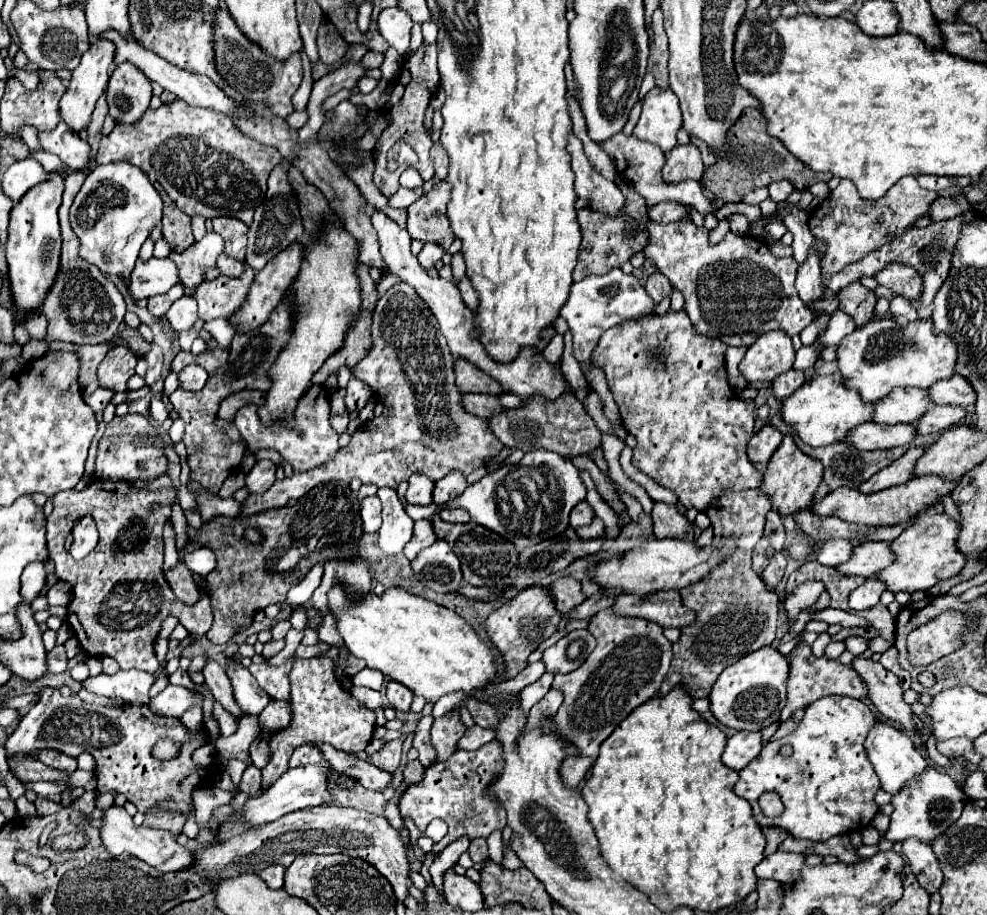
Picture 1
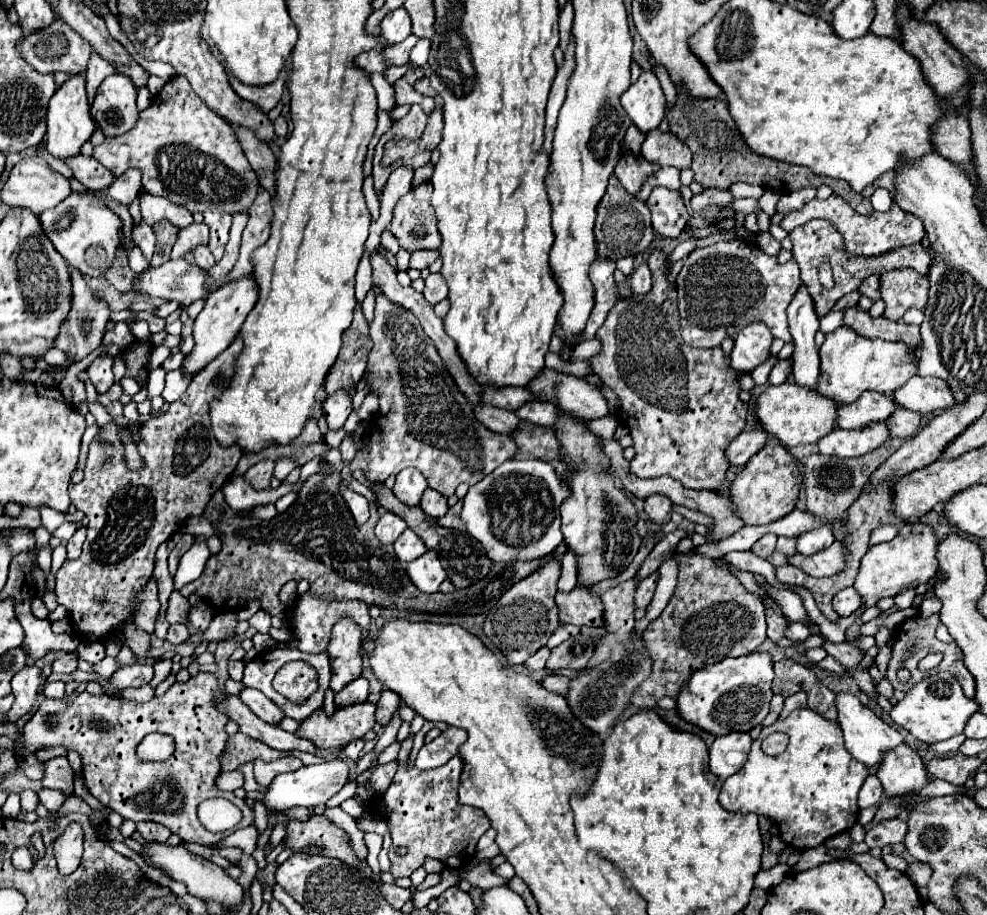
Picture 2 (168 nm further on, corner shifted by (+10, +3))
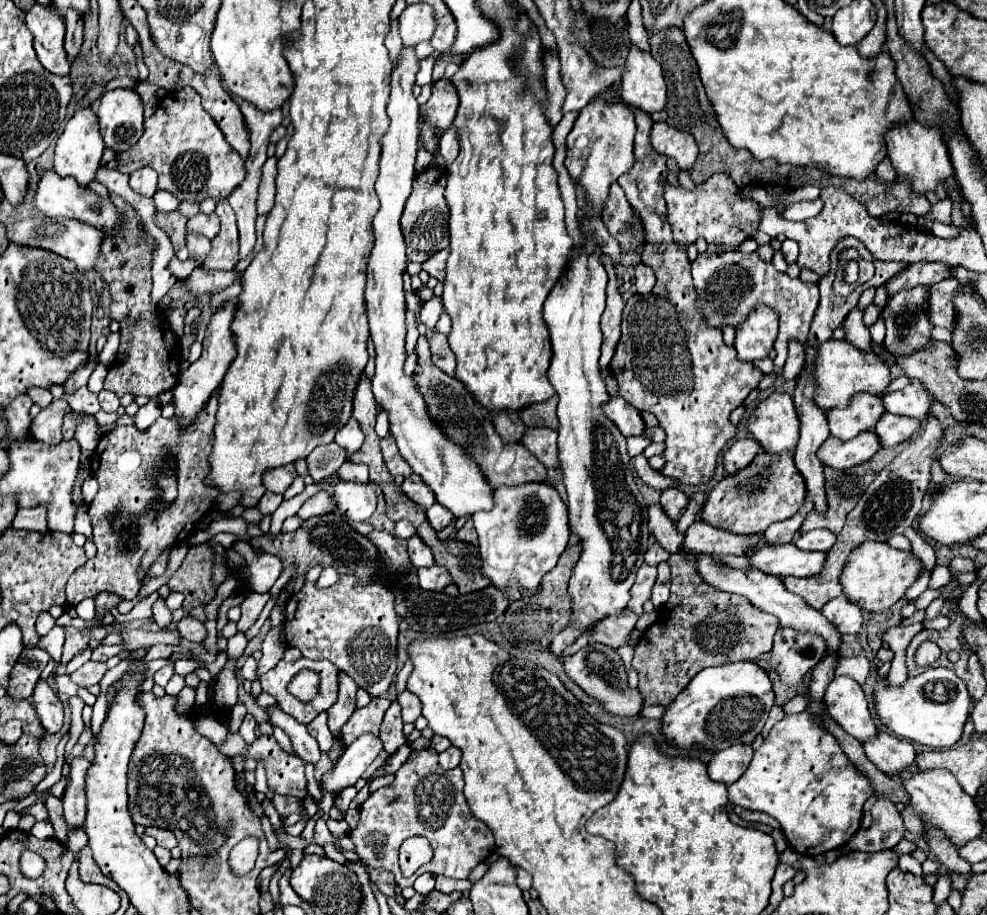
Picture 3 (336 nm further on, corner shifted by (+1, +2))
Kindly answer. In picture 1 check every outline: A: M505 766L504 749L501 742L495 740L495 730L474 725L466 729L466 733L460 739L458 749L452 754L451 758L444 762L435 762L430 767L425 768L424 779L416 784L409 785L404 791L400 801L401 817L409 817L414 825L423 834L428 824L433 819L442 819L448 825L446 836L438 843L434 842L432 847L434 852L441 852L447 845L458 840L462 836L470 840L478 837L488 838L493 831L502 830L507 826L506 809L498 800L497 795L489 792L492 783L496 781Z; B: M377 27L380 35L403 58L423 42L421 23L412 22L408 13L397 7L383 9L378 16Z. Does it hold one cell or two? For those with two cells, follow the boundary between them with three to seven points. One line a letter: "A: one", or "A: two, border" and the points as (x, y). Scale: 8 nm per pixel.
A: two, border (494, 740), (489, 740), (471, 750), (465, 748), (458, 749)
B: two, border (413, 22), (410, 27), (410, 44), (404, 53), (405, 56)

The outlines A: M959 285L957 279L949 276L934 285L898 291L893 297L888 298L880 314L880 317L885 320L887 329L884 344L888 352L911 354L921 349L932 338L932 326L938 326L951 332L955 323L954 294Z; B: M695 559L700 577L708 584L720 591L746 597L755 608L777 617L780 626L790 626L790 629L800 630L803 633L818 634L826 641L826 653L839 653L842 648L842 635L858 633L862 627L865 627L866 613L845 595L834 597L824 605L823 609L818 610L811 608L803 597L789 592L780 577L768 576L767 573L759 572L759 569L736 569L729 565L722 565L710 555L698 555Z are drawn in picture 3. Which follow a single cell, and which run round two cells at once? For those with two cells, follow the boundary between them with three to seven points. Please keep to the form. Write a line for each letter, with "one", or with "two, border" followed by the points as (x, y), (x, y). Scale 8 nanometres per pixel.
A: two, border (929, 286), (926, 310), (932, 325)
B: two, border (820, 610), (831, 623), (842, 634)

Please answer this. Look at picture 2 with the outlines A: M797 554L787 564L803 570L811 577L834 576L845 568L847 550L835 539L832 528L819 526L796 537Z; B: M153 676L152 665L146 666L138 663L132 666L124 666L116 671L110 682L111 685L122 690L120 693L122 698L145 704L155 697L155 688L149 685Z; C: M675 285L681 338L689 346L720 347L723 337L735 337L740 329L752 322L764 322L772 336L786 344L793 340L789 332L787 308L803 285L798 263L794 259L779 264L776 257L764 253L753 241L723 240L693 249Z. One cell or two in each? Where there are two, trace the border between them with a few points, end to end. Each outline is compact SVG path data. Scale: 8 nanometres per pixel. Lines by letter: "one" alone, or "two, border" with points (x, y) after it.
A: two, border (835, 539), (827, 547), (810, 555), (798, 553)
B: two, border (148, 684), (145, 683), (121, 689)
C: one

